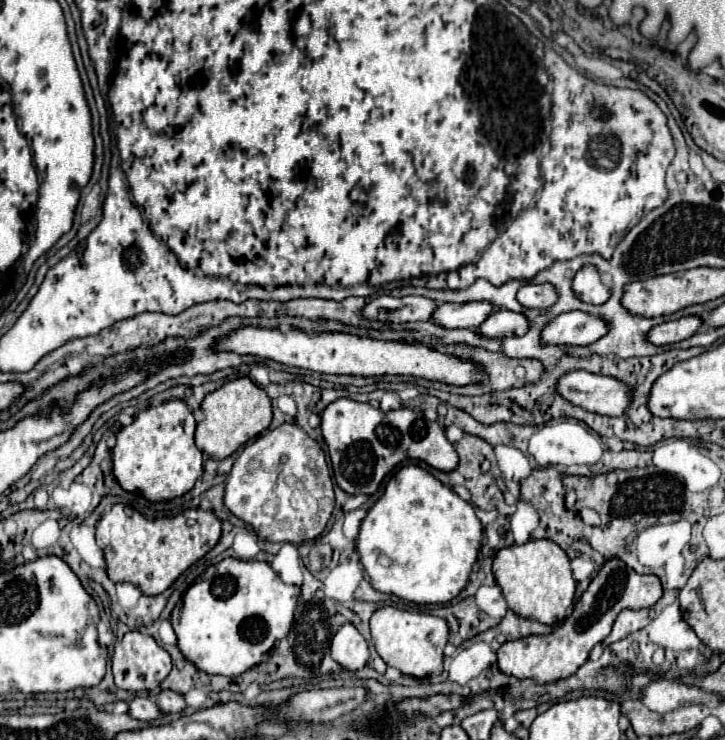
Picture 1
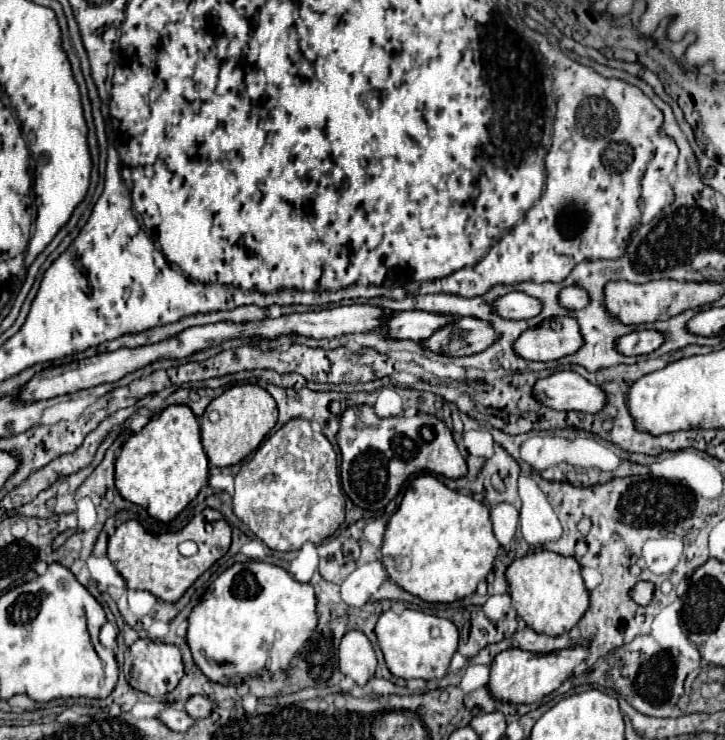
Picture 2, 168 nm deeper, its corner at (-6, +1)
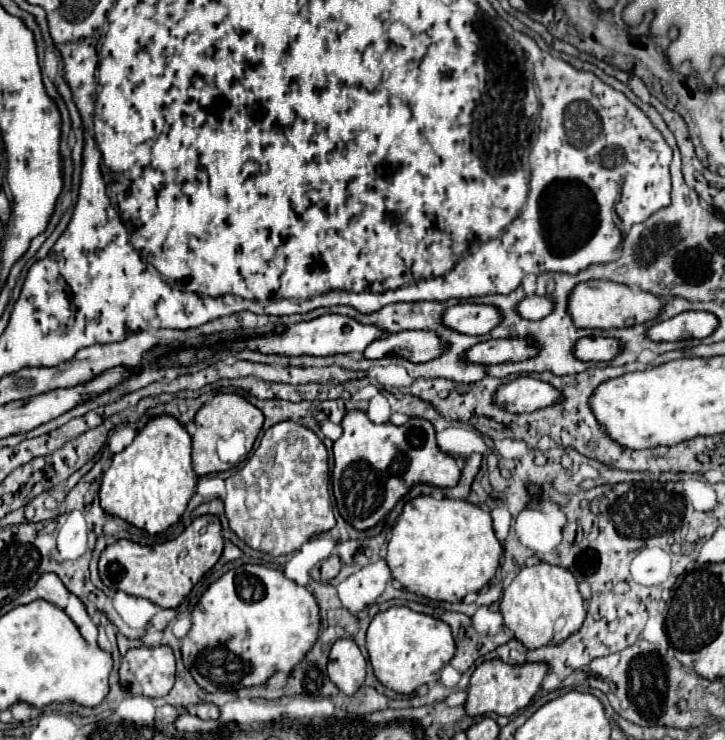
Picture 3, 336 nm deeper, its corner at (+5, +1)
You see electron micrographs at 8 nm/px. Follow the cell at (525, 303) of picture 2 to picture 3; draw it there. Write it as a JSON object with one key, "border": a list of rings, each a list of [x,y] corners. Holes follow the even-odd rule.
{"border":[[[460,302],[450,306],[444,312],[444,324],[462,332],[462,334],[488,334],[496,324],[500,324],[500,308],[492,308],[492,304],[474,304],[474,302]]]}

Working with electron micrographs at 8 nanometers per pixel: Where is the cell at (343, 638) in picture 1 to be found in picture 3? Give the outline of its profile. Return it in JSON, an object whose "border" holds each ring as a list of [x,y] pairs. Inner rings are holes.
{"border":[[[352,638],[336,640],[328,656],[328,678],[344,694],[354,694],[366,678],[366,658]]]}

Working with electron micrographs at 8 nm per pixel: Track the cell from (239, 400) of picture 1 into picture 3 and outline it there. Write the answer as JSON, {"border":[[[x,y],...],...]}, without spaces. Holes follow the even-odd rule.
{"border":[[[216,394],[208,404],[204,404],[198,410],[198,414],[194,418],[194,424],[196,424],[196,432],[192,436],[192,462],[194,462],[196,474],[204,476],[204,474],[222,472],[222,470],[230,468],[230,464],[222,462],[218,458],[218,454],[216,454],[216,442],[218,442],[218,438],[228,436],[234,430],[240,430],[240,432],[246,434],[246,450],[250,450],[252,444],[254,444],[254,440],[256,440],[256,436],[262,430],[264,414],[254,404],[250,404],[244,396],[240,396],[240,394]]]}

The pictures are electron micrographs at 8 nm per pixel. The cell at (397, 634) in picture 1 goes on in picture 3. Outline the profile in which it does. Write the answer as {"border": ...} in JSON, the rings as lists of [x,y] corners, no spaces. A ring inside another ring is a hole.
{"border":[[[394,606],[378,612],[366,632],[366,650],[376,678],[390,690],[412,694],[422,684],[436,682],[440,668],[454,656],[454,638],[446,622],[414,612],[406,606]]]}

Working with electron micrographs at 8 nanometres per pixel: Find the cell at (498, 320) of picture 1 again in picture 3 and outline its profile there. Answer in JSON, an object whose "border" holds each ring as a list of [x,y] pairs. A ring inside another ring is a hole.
{"border":[[[396,332],[374,340],[364,356],[382,358],[396,354],[410,362],[428,362],[438,358],[446,348],[448,344],[444,344],[436,332]]]}

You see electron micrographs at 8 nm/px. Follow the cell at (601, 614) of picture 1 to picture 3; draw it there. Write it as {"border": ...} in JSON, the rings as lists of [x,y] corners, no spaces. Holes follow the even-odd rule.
{"border":[[[486,660],[480,666],[476,666],[470,688],[468,688],[468,700],[466,700],[466,712],[470,716],[480,716],[488,712],[496,712],[500,716],[510,716],[516,710],[524,708],[532,696],[540,690],[542,680],[550,672],[548,662],[526,662],[522,666],[518,664],[504,664],[502,660]]]}

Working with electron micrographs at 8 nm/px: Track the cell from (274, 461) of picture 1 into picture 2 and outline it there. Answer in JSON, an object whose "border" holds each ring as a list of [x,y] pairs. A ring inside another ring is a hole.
{"border":[[[289,420],[283,428],[269,434],[235,476],[233,512],[271,550],[299,550],[307,540],[321,544],[345,522],[345,496],[341,492],[337,456],[331,442],[321,432],[315,432],[307,420]]]}

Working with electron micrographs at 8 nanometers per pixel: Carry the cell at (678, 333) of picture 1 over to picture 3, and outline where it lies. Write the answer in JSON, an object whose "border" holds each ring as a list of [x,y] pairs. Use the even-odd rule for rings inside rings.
{"border":[[[582,338],[576,344],[576,358],[592,362],[610,362],[622,352],[618,338]]]}

